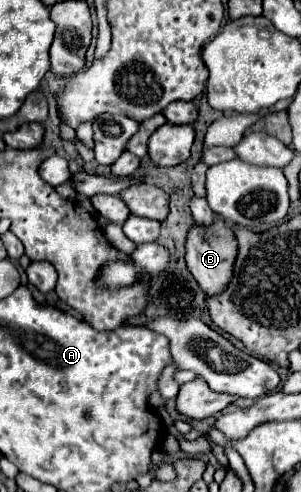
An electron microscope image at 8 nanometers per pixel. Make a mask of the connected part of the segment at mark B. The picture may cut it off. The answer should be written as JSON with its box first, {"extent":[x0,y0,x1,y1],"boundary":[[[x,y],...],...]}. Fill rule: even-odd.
{"extent":[186,218,236,296],"boundary":[[[216,218],[210,226],[190,226],[186,238],[186,266],[196,278],[196,282],[202,286],[206,296],[220,294],[226,288],[226,284],[232,278],[234,258],[236,258],[234,230],[226,226],[222,218]]]}

